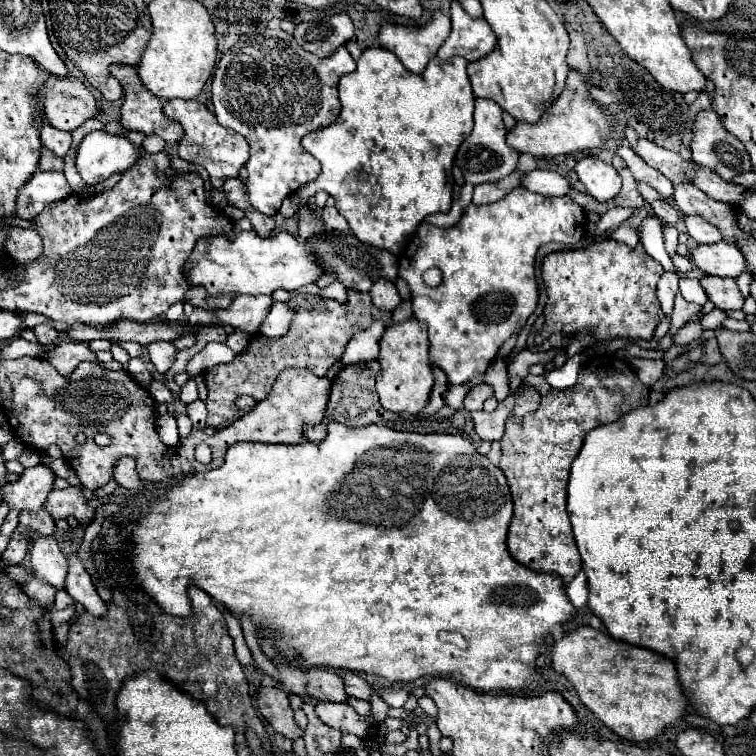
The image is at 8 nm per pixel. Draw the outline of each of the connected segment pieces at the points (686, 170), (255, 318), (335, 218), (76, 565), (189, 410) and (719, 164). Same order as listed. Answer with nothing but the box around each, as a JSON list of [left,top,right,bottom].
[[632,138,694,184],[216,296,274,334],[322,196,350,232],[66,556,106,616],[186,400,206,428],[690,108,750,180]]

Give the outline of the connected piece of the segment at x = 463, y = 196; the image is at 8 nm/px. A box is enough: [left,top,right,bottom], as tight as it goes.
[456,98,518,206]

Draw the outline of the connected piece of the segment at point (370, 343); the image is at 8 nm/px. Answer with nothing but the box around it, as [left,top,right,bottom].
[340,320,384,366]

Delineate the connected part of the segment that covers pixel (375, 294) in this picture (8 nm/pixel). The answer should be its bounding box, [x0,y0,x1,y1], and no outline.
[370,280,400,312]

